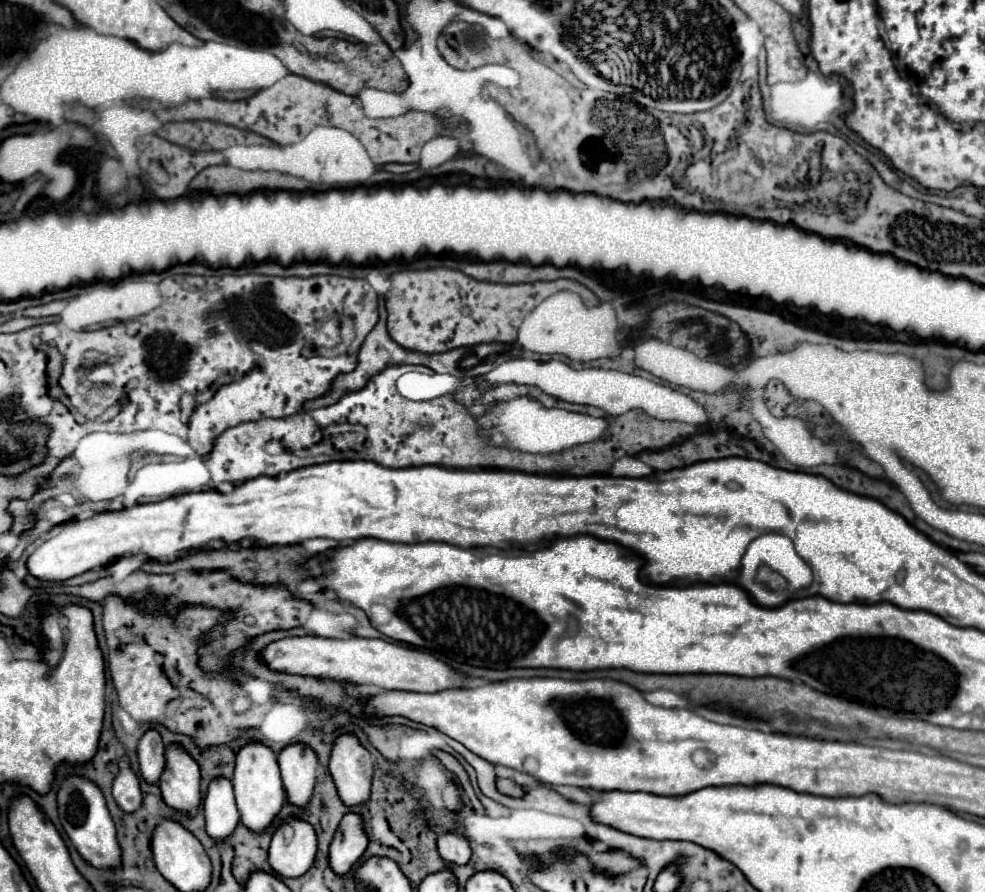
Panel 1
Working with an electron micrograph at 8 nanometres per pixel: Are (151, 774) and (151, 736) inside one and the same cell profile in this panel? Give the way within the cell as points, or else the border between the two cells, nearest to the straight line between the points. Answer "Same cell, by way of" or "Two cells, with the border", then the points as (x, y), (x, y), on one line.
Same cell, by way of (148, 769), (145, 747)

